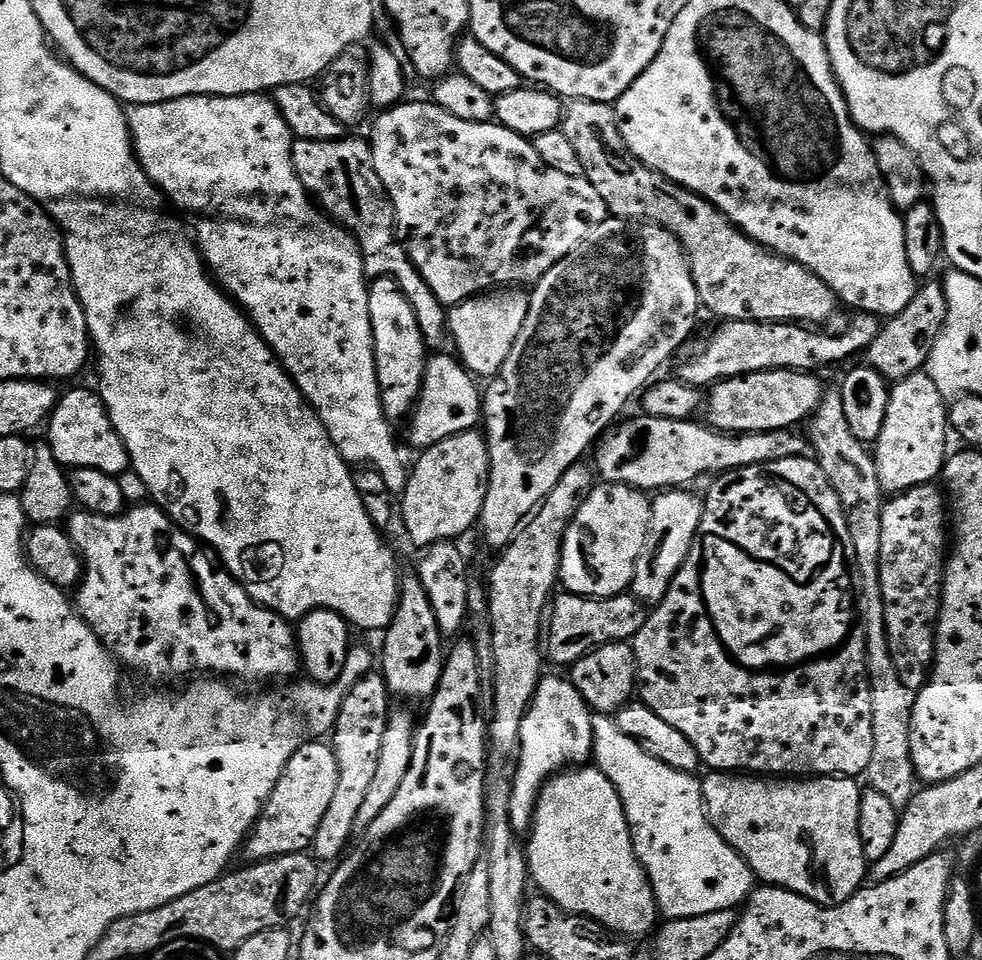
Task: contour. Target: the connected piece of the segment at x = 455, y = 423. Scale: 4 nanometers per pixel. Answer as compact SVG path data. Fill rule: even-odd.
M433 355L424 371L424 388L420 391L420 399L410 417L412 423L412 444L416 450L423 450L450 438L454 434L473 431L482 420L482 392L476 389L477 381L471 372L460 363L455 355Z

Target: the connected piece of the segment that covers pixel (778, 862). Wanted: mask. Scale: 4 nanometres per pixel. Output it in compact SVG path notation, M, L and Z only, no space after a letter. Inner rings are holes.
M715 770L707 774L708 777L703 777L702 787L708 821L716 833L747 862L757 881L796 892L821 906L844 904L860 891L870 865L864 856L858 830L862 788L856 785L859 783L855 779L846 776L761 778L756 774Z

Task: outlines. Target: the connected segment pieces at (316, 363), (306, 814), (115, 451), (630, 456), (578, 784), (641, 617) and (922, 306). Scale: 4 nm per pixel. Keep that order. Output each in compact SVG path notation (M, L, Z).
M264 94L251 96L183 96L177 100L167 100L161 104L138 104L127 109L128 128L132 131L132 146L144 172L151 178L152 183L160 189L169 201L172 200L184 212L197 216L200 221L196 228L200 231L198 248L204 257L205 265L210 269L221 288L240 305L248 314L249 320L260 332L272 352L280 359L284 369L292 376L292 380L300 387L300 393L308 400L321 422L328 427L330 438L334 446L342 454L342 458L349 466L367 466L378 470L390 486L393 494L403 494L408 485L409 465L404 465L400 457L400 448L396 445L396 436L392 433L393 425L384 416L380 401L380 387L376 373L376 355L374 354L374 334L372 333L372 319L370 318L370 302L368 289L370 287L370 272L366 267L364 249L359 240L342 224L329 218L314 203L313 197L308 195L298 174L294 170L292 161L292 146L294 137L290 126L282 118L275 101Z
M309 742L302 745L290 762L286 762L282 778L278 778L264 811L242 845L245 861L259 862L295 852L308 852L318 834L318 826L322 826L326 810L330 810L334 790L338 790L338 758L331 743Z
M76 388L59 397L56 409L46 421L48 436L46 443L54 458L65 469L89 468L102 470L102 474L118 477L129 471L130 457L128 448L122 442L118 430L108 413L104 400L95 391L88 388Z
M643 414L637 416L637 420L628 420L625 424L617 423L604 433L595 449L597 452L594 468L601 481L624 484L645 494L692 486L699 476L704 476L707 472L719 474L731 472L734 468L803 456L810 448L809 441L805 437L803 440L799 431L786 428L777 432L729 434L717 432L704 422L696 424L695 419L671 420Z
M580 766L553 776L540 792L528 838L531 883L559 908L589 916L624 938L647 937L657 927L656 895L636 857L622 798L599 768Z
M564 590L553 595L550 611L546 616L546 656L556 664L571 666L581 660L587 652L601 648L604 644L618 644L631 641L633 636L646 626L649 605L643 604L637 596L575 596Z
M943 283L928 284L925 288L923 285L910 306L906 306L904 312L899 312L883 325L878 338L874 340L874 346L870 346L867 365L878 370L889 382L910 378L910 374L921 371L942 334L947 313L948 303Z

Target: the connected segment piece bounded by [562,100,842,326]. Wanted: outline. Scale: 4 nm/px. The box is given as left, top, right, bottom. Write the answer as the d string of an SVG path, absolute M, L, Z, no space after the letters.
M589 100L571 101L562 112L562 130L566 134L566 138L570 138L570 142L574 146L574 151L578 153L578 159L582 162L584 179L590 182L590 186L594 186L594 190L598 190L599 196L602 197L602 202L606 202L608 211L613 217L622 220L650 220L654 224L661 224L663 228L669 228L680 240L680 244L684 247L684 253L688 256L688 265L692 270L694 286L698 290L698 298L700 299L701 305L703 305L707 311L709 308L714 315L721 316L719 318L721 321L758 320L761 322L787 322L790 324L803 324L805 326L824 326L827 325L824 323L835 314L836 307L841 307L842 301L840 297L836 295L834 290L830 290L830 286L826 286L826 282L822 282L822 278L818 278L818 274L806 270L806 266L802 266L797 260L787 260L784 256L780 256L776 252L771 252L770 249L765 248L764 245L760 244L757 240L752 240L748 236L745 236L744 233L729 220L728 215L725 214L725 212L719 212L709 200L703 200L696 192L682 187L681 184L675 184L675 182L668 180L662 174L658 174L653 168L647 168L637 156L633 156L632 153L628 151L626 142L622 138L622 134L616 125L616 109L613 105L603 104L602 102L590 102Z

